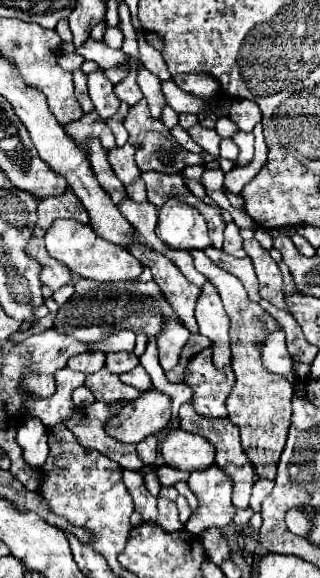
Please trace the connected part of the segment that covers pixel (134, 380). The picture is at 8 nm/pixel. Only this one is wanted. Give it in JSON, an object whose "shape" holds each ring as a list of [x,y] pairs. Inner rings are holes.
{"shape":[[[137,367],[135,371],[129,371],[129,373],[123,373],[121,375],[121,381],[125,381],[127,385],[139,389],[139,391],[147,391],[153,387],[151,383],[151,377],[147,375],[147,371],[143,367]]]}

